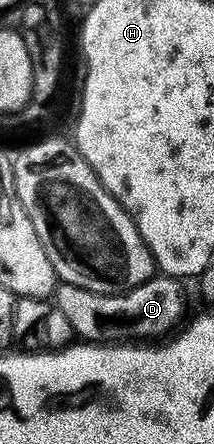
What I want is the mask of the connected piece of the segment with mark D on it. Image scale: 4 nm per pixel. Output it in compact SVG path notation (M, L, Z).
M160 273L143 281L143 285L135 289L114 295L95 293L91 289L79 289L79 285L58 282L51 299L59 312L67 317L74 336L85 341L121 341L124 340L121 339L124 335L165 337L182 322L181 314L185 311L185 291L181 287L184 286L178 280Z

